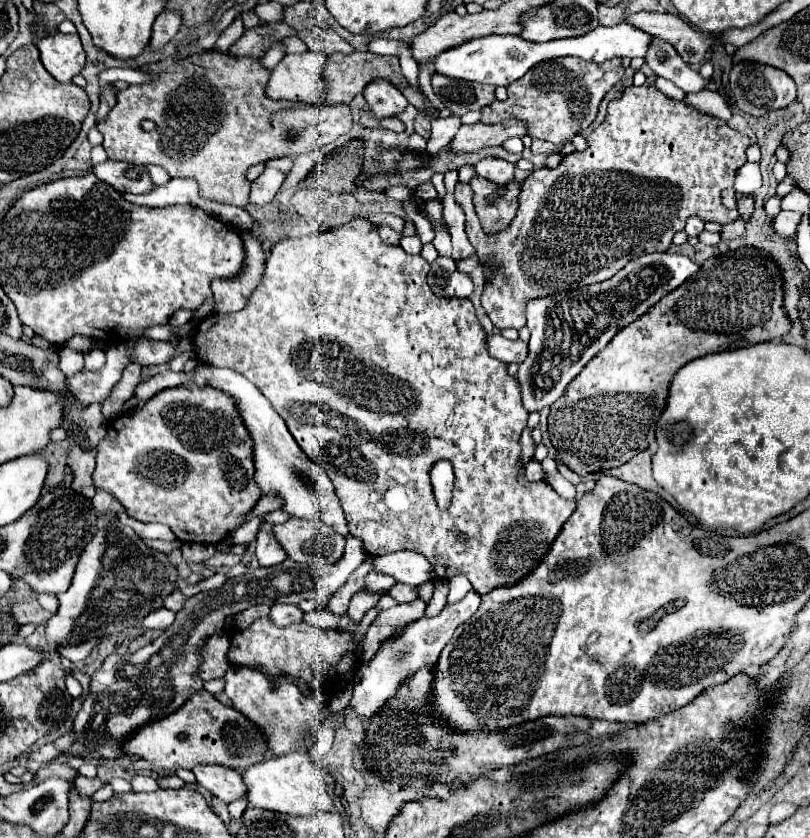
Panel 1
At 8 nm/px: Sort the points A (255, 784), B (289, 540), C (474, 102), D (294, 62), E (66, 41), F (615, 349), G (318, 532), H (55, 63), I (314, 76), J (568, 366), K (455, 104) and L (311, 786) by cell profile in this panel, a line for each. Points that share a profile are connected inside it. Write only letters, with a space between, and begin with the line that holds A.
A L
B G
C K
D I
E H
F
J

